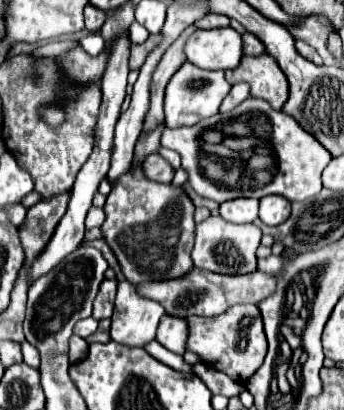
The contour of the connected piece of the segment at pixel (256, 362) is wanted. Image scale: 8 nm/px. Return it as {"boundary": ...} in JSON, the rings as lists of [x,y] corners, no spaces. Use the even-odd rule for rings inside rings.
{"boundary":[[[235,305],[217,317],[195,317],[187,319],[189,339],[187,351],[199,355],[199,359],[217,371],[227,373],[233,381],[245,383],[261,365],[267,353],[267,339],[263,333],[261,313],[257,305]]]}

